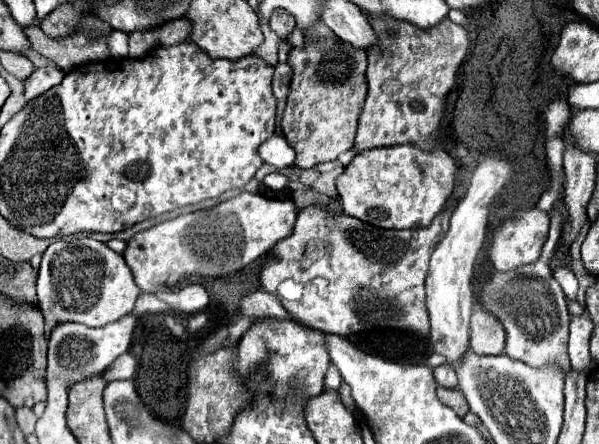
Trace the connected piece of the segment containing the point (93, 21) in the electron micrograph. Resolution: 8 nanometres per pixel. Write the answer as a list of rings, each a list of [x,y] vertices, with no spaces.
[[[87,16],[73,36],[61,40],[45,36],[39,26],[27,26],[25,34],[29,36],[33,50],[53,60],[63,72],[71,72],[75,66],[109,58],[105,36],[111,30],[113,28],[103,20]]]

